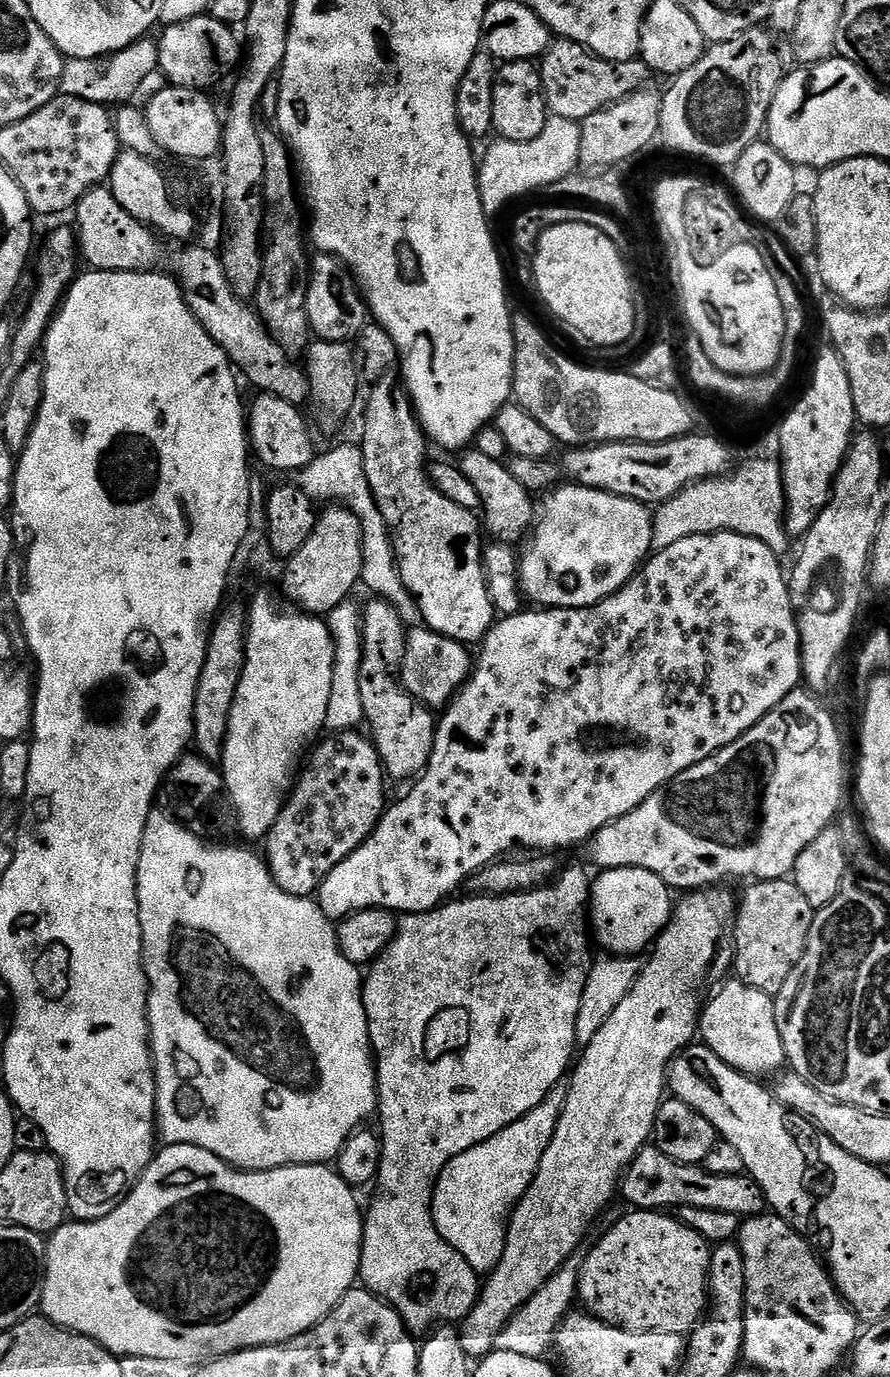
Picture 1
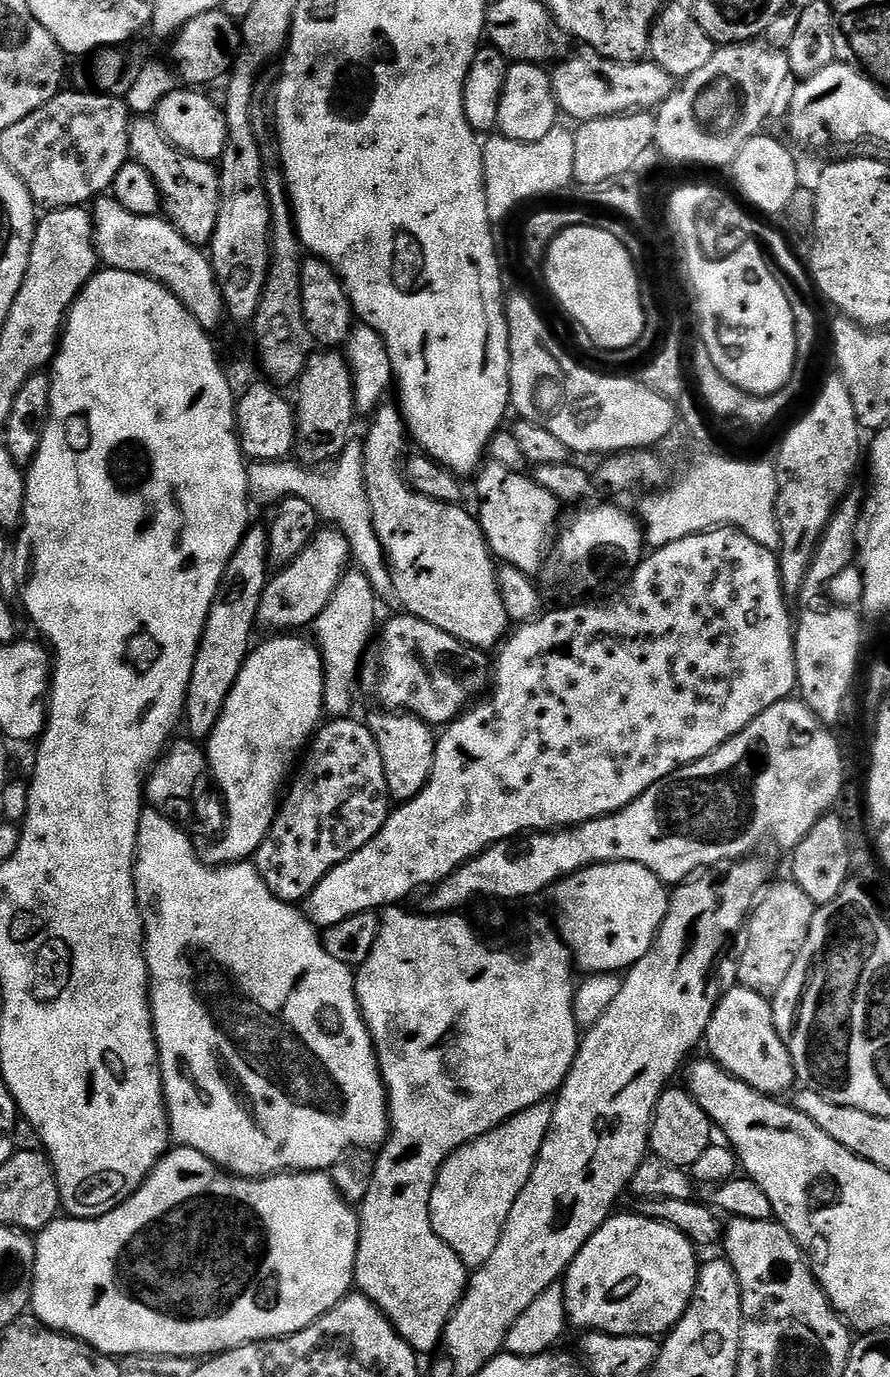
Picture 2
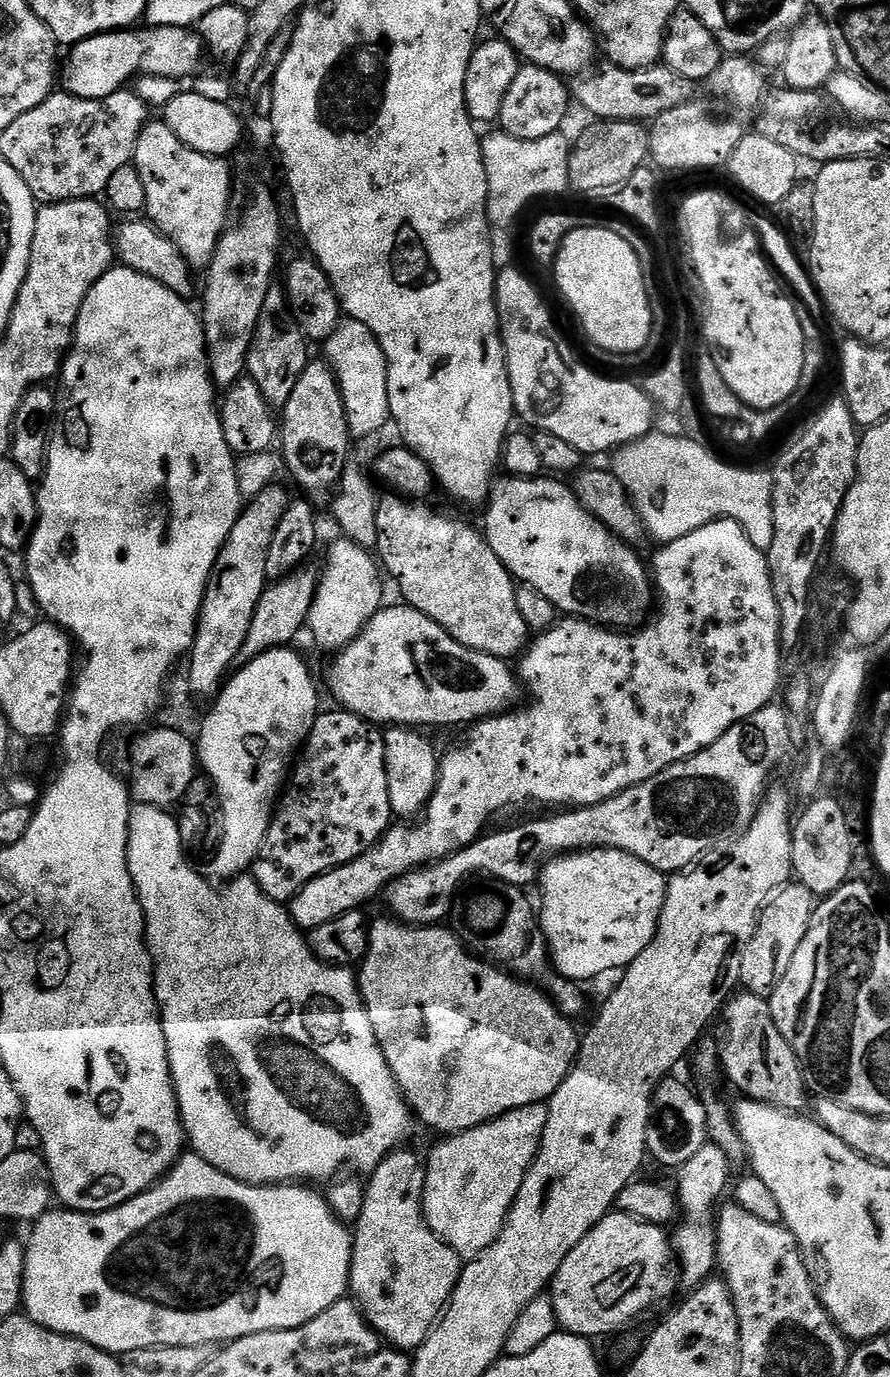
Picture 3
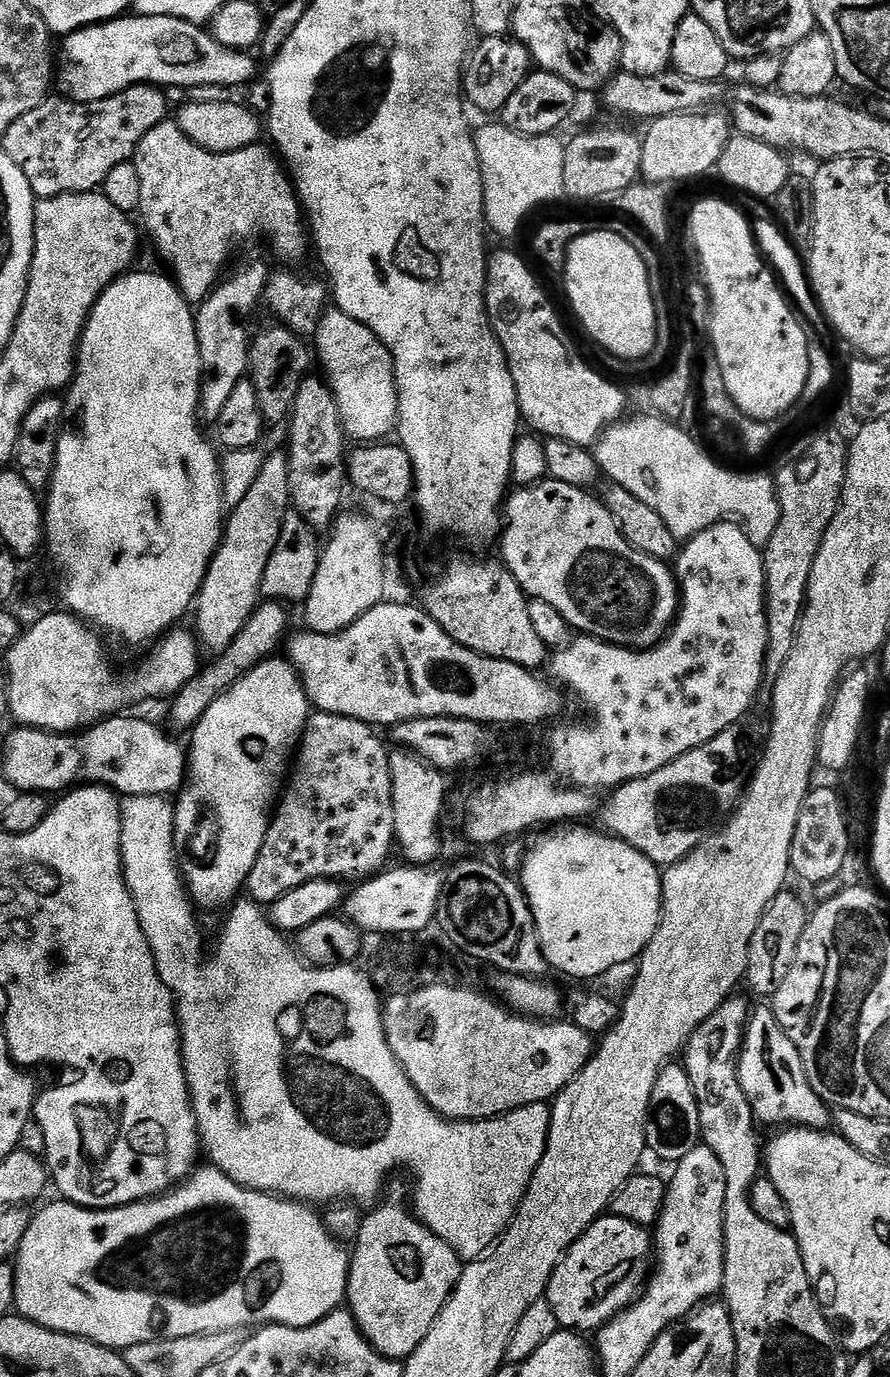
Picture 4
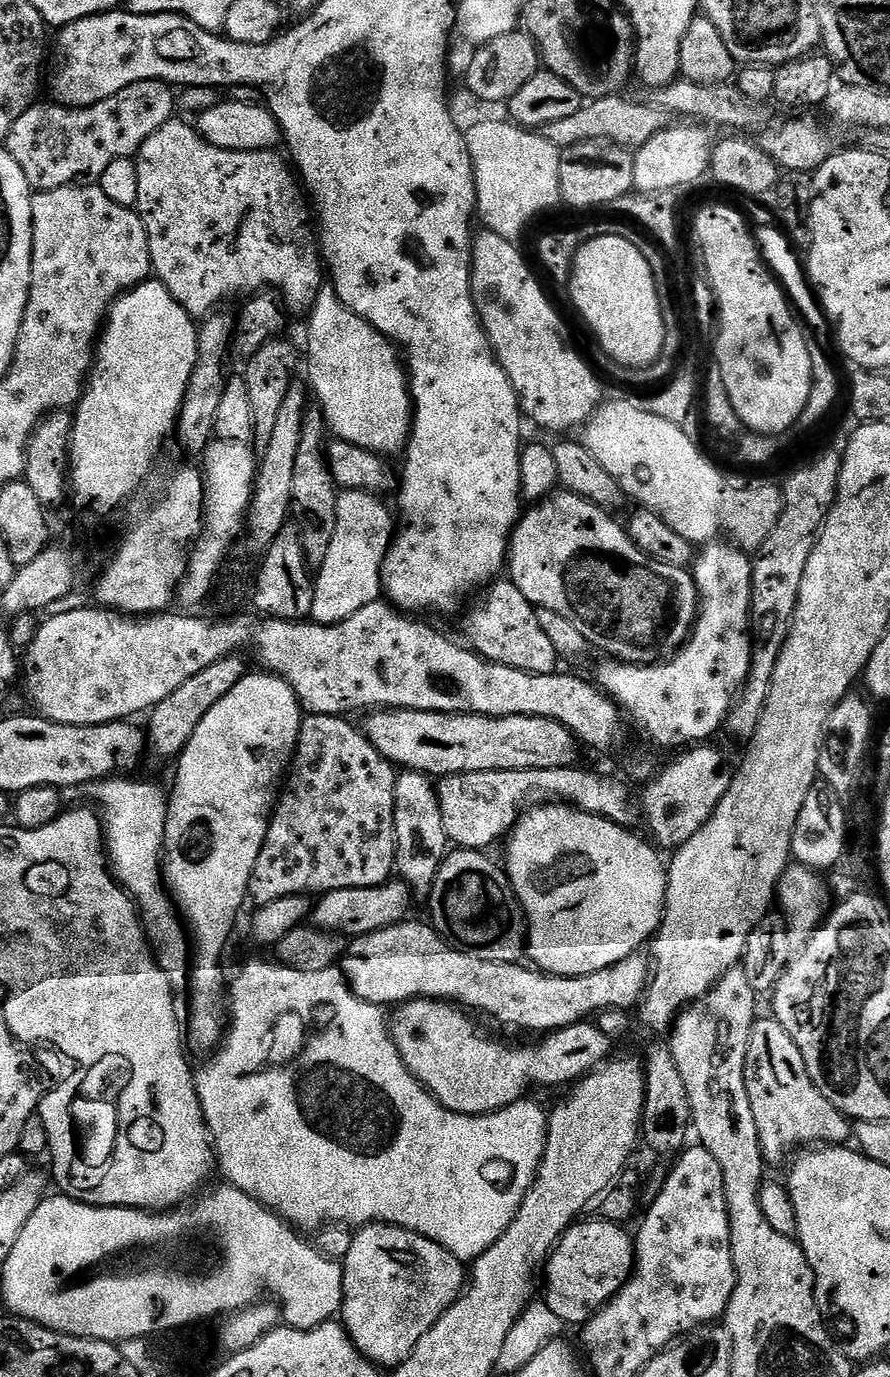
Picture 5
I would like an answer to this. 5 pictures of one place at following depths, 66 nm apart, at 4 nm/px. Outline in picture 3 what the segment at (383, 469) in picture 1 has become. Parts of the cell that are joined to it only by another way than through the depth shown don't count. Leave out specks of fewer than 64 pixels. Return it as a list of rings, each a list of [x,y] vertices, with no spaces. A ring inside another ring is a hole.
[[[399,494],[384,495],[376,502],[378,538],[375,551],[378,553],[379,563],[386,572],[388,567],[389,574],[396,579],[396,584],[404,595],[401,596],[403,603],[426,614],[426,618],[438,622],[438,626],[442,626],[446,634],[450,634],[470,650],[499,656],[506,661],[519,657],[530,643],[530,629],[526,618],[522,618],[518,611],[518,584],[506,570],[506,566],[502,566],[498,554],[490,550],[483,531],[479,527],[471,528],[466,521],[459,520],[456,516],[435,512],[434,509],[427,508],[427,503],[413,502]]]

